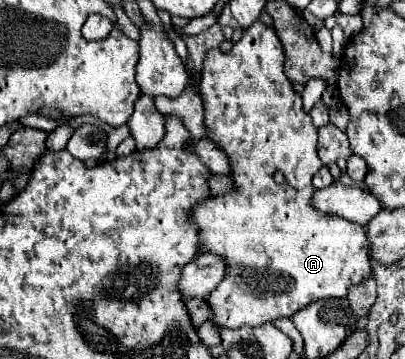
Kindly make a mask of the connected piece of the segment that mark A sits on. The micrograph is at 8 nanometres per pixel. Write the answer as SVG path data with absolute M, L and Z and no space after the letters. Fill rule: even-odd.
M255 21L251 27L247 27L243 31L241 41L233 43L231 51L221 51L221 49L209 49L205 53L205 61L203 61L203 69L199 71L199 93L203 97L203 109L205 109L205 137L209 137L209 141L213 141L219 149L223 149L223 153L229 159L231 165L231 181L233 187L227 195L217 195L217 197L207 197L201 199L187 215L189 221L197 225L197 235L199 235L199 251L201 253L215 253L221 255L221 259L225 261L225 277L223 281L209 293L209 297L205 299L209 309L211 309L211 321L217 329L241 329L241 327L263 327L265 323L273 323L277 319L291 319L297 311L301 311L303 307L311 305L313 301L319 299L329 299L329 297L345 297L347 289L351 285L357 285L361 281L365 281L371 275L371 263L369 263L369 253L367 253L367 239L365 239L365 227L353 221L347 221L343 217L337 215L325 215L321 213L317 207L313 207L313 193L317 191L313 187L313 175L323 167L319 155L317 155L317 127L311 121L311 115L305 113L303 103L301 103L301 95L293 89L293 85L289 83L289 79L283 73L283 47L281 41L277 39L273 27L265 27L261 21ZM275 173L283 175L283 181L277 183L275 181Z

